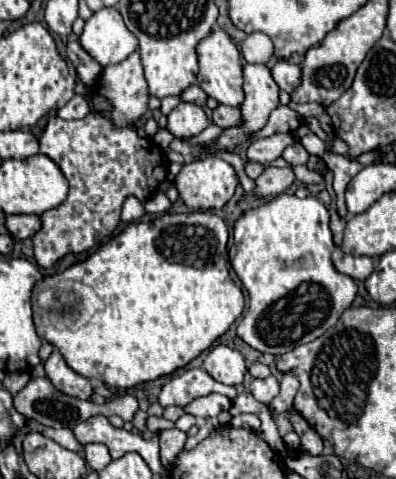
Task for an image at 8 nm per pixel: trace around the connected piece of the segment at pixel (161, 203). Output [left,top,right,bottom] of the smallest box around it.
[144,192,172,214]

